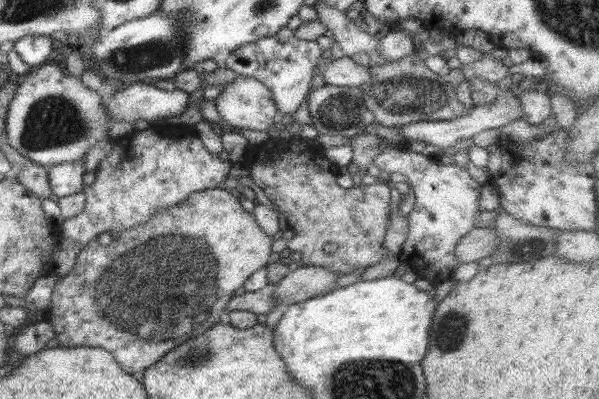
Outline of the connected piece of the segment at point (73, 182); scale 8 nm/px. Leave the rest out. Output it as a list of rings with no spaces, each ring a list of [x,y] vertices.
[[[85,156],[71,162],[54,164],[47,169],[52,194],[61,198],[82,190],[85,186],[83,174],[86,172],[83,167],[84,160]]]

